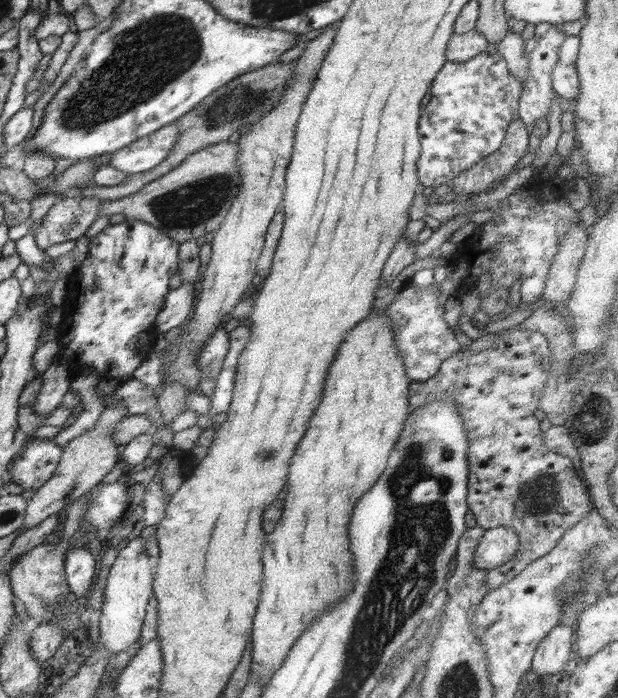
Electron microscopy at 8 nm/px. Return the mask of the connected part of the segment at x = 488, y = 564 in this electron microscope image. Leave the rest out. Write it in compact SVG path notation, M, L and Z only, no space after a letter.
M490 528L476 545L474 564L487 572L506 565L517 554L520 538L512 528Z

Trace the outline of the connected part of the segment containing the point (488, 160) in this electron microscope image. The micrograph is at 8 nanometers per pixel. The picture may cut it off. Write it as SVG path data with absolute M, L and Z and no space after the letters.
M520 118L514 119L507 128L500 149L453 178L448 183L450 187L448 196L452 197L454 192L457 195L483 194L483 191L494 182L506 179L513 172L513 168L518 166L518 162L529 153L529 136L525 122Z

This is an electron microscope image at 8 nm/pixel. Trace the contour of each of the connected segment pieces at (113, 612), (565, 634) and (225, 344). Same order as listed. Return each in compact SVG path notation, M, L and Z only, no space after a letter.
M139 536L120 550L116 562L112 564L104 588L102 610L98 614L98 640L113 655L128 650L140 638L146 606L153 596L152 585L150 556L144 547L144 540Z
M558 624L552 628L534 653L531 662L534 672L540 676L547 676L547 674L556 674L563 670L572 654L570 648L572 648L574 634L570 626Z
M217 328L211 338L203 344L197 363L201 368L198 392L212 398L216 388L216 377L220 374L224 359L229 351L229 333L223 328Z

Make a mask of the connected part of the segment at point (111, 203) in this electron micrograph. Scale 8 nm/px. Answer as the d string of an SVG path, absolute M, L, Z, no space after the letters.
M225 141L188 156L176 168L143 186L138 192L121 199L102 201L97 214L124 214L128 220L139 220L161 230L166 236L182 243L195 239L203 241L208 232L220 228L241 187L237 165L238 146Z

